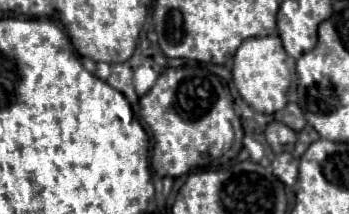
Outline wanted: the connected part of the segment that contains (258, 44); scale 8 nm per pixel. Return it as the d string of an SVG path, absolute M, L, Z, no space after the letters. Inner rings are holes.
M277 34L265 38L247 38L233 58L232 79L241 98L261 114L275 114L283 110L289 102L287 92L293 80L293 70L287 62L287 52L283 50L281 38Z

